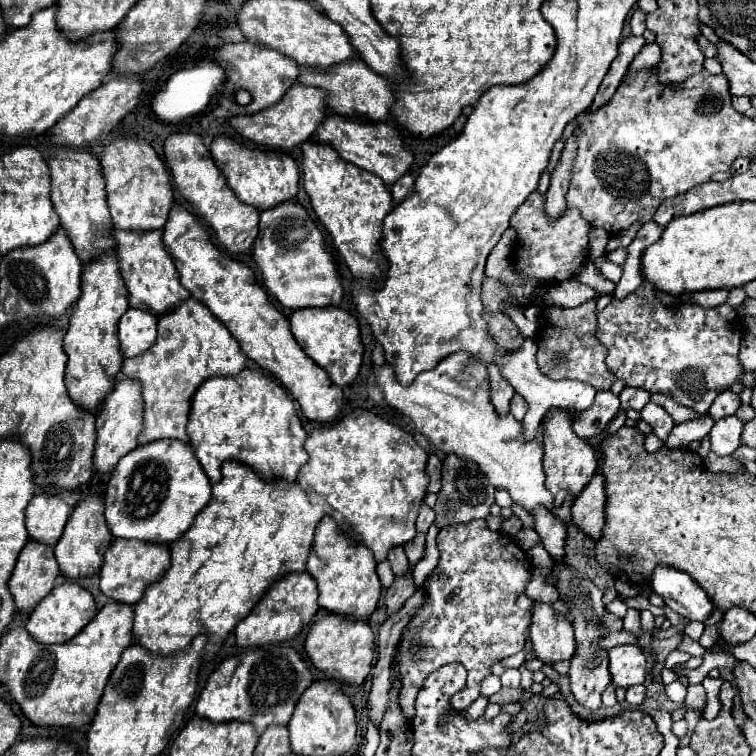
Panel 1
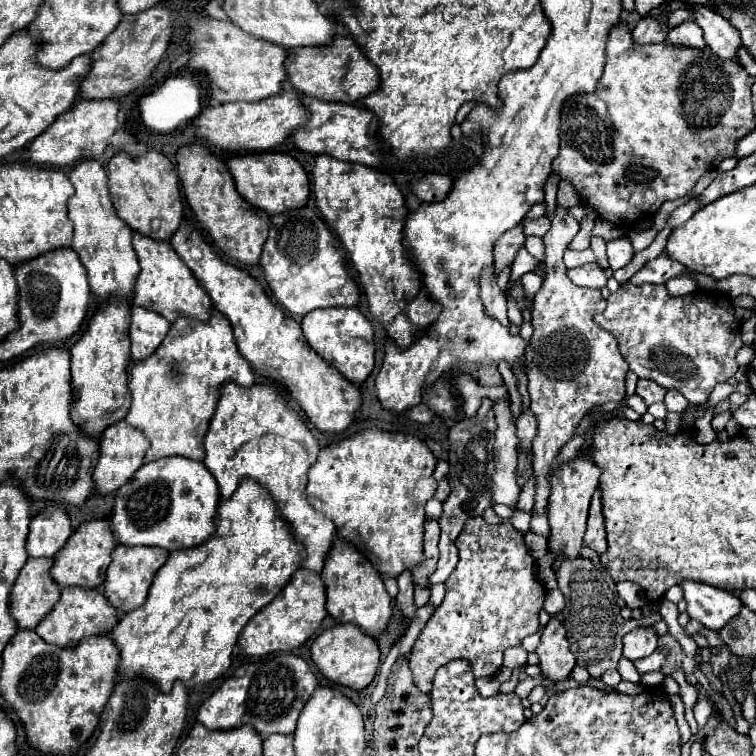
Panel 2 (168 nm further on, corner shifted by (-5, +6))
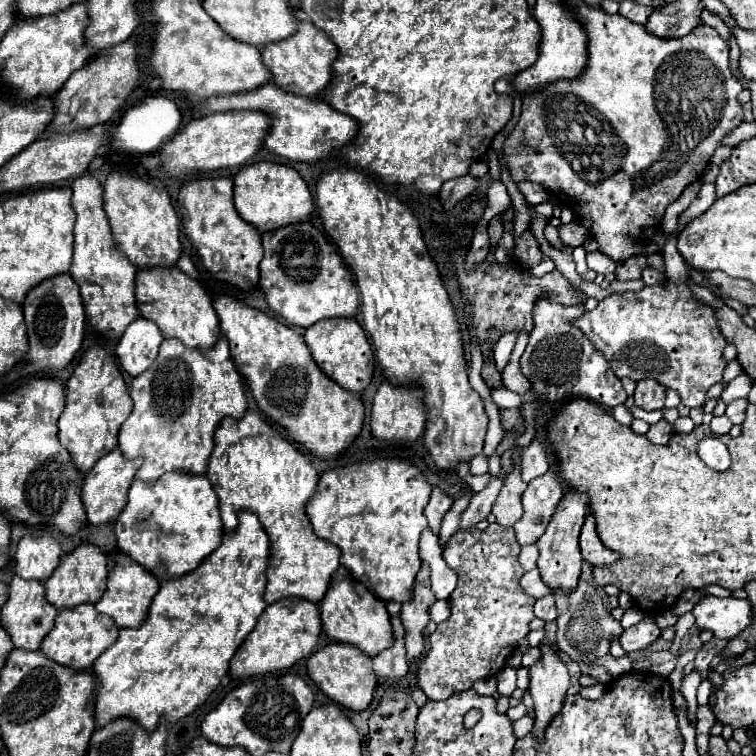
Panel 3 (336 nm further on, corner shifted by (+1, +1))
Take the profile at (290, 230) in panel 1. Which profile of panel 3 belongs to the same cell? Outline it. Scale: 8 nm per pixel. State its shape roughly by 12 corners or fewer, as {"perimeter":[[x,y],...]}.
{"perimeter":[[311,223],[263,233],[259,287],[287,323],[355,317],[359,291]]}

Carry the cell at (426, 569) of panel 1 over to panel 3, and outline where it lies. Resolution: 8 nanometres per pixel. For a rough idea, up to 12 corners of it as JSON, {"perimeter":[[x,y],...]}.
{"perimeter":[[435,601],[429,615],[435,623],[449,619],[447,601]]}

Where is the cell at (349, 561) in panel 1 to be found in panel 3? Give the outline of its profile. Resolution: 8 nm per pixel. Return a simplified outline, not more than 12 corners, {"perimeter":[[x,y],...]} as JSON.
{"perimeter":[[341,567],[321,601],[323,633],[369,657],[393,647],[381,599]]}

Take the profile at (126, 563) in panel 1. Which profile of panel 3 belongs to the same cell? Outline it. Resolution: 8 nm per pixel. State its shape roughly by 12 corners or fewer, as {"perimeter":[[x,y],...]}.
{"perimeter":[[117,555],[95,609],[119,629],[139,627],[159,581]]}

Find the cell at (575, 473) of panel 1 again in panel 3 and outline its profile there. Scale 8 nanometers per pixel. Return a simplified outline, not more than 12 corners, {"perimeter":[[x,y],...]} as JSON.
{"perimeter":[[569,491],[539,537],[537,569],[551,591],[581,573],[587,495]]}

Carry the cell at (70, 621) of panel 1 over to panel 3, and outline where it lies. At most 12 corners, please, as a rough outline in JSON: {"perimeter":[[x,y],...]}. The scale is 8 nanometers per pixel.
{"perimeter":[[95,605],[59,611],[41,651],[91,669],[119,629]]}

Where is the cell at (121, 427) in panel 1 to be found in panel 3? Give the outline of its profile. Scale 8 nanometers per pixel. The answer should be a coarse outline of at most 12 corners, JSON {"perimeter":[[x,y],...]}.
{"perimeter":[[107,453],[85,477],[87,521],[99,527],[123,511],[141,459]]}

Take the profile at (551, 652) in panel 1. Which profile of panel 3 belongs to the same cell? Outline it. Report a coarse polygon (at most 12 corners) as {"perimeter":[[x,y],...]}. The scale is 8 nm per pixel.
{"perimeter":[[547,645],[529,669],[533,737],[561,713],[567,667]]}

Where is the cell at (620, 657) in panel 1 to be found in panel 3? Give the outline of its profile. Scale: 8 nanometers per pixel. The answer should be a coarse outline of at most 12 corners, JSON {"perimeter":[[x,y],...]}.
{"perimeter":[[645,615],[625,629],[619,641],[625,653],[645,649],[659,635],[655,617]]}

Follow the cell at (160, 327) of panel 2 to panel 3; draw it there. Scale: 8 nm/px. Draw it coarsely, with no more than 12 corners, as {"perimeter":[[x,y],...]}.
{"perimeter":[[149,319],[133,321],[115,347],[131,377],[147,371],[163,335]]}

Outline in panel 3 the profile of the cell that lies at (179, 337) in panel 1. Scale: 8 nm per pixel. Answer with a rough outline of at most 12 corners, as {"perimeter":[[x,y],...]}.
{"perimeter":[[221,337],[161,343],[121,425],[135,475],[205,475],[225,417],[247,411]]}

